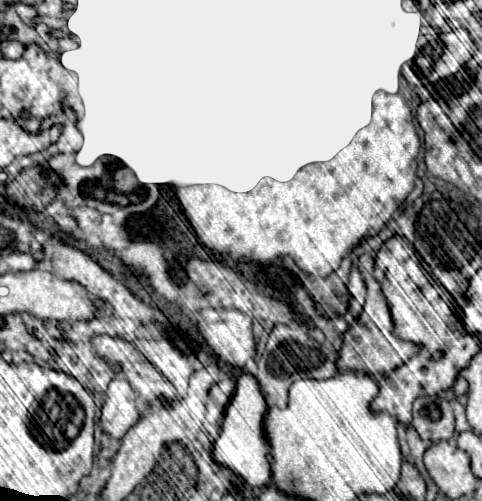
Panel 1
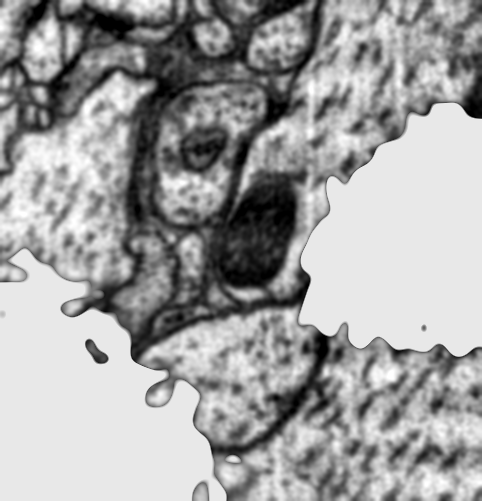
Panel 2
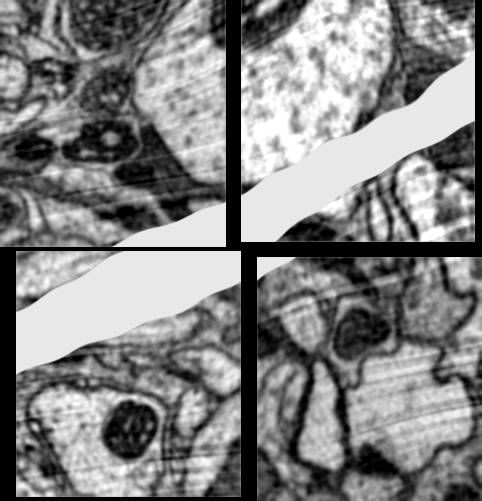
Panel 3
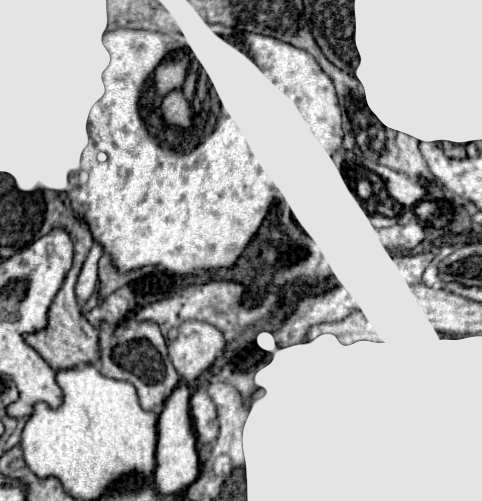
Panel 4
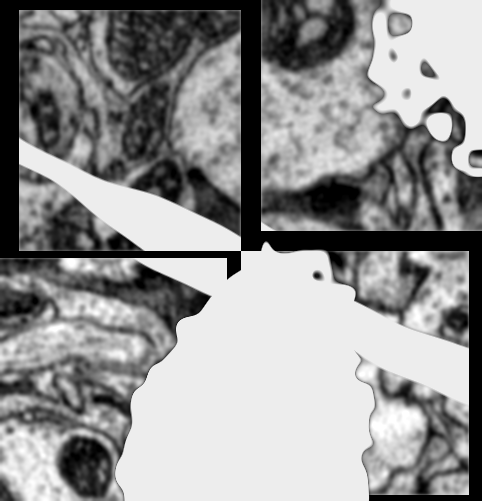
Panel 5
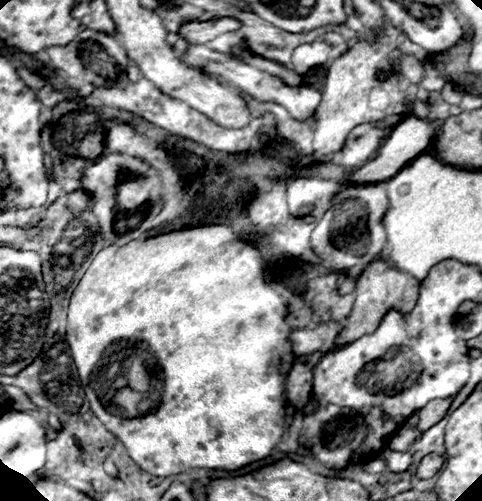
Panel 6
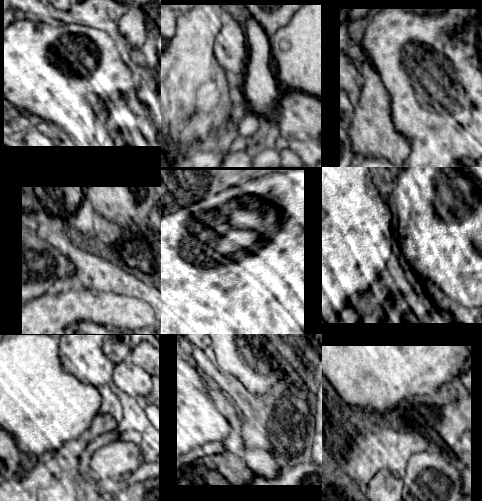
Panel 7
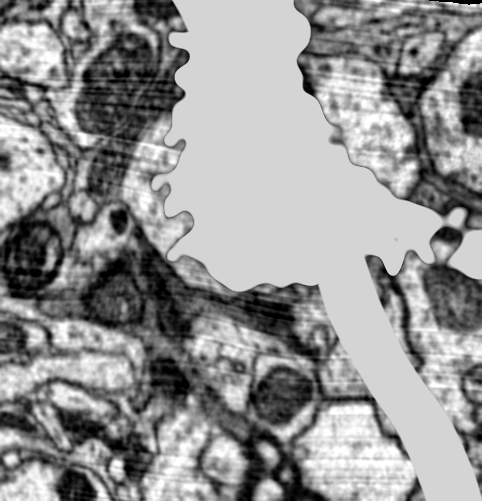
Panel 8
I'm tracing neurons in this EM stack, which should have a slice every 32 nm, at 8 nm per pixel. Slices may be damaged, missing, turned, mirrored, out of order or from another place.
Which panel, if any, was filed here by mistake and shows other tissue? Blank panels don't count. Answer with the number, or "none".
2

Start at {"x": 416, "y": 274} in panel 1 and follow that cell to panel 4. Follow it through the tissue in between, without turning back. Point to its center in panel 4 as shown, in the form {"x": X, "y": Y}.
{"x": 29, "y": 282}

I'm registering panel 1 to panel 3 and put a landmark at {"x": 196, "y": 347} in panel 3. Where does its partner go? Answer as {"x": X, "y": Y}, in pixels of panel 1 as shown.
{"x": 110, "y": 333}

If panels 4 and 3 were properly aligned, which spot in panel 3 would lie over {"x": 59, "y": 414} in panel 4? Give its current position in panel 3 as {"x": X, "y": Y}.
{"x": 438, "y": 389}

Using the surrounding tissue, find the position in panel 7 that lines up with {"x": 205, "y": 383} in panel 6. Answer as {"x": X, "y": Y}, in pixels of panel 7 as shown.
{"x": 289, "y": 272}

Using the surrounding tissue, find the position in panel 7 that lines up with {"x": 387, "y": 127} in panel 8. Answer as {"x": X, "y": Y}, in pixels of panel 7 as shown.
{"x": 369, "y": 212}

